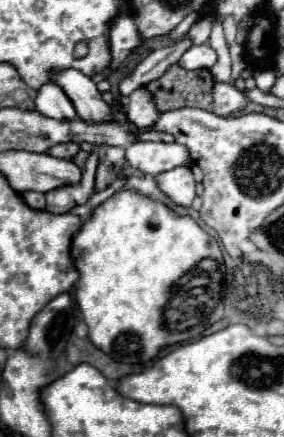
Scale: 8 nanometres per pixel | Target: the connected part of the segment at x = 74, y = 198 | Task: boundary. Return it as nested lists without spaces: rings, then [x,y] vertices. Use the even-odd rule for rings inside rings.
[[[92,152],[84,166],[84,176],[78,186],[62,186],[56,190],[50,190],[46,194],[46,210],[52,214],[66,214],[78,204],[86,204],[86,200],[94,192],[94,176],[96,176],[96,152]]]

